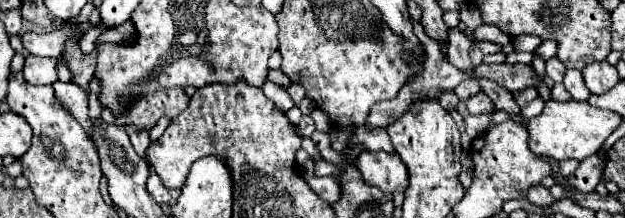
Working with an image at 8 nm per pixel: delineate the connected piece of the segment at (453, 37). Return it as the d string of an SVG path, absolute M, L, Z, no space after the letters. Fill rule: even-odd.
M457 27L449 29L449 53L447 59L459 67L459 69L473 69L471 61L469 61L469 47L471 47L471 39Z

